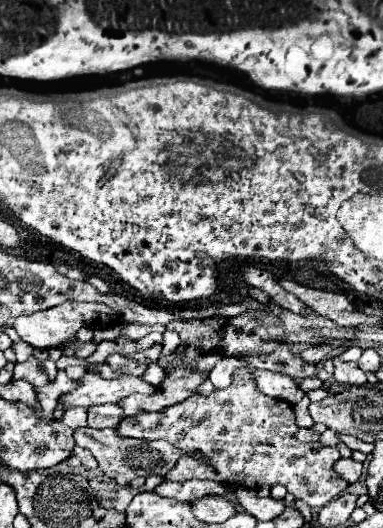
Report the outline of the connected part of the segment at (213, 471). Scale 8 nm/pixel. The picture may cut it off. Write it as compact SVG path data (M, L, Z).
M240 367L232 375L232 385L226 389L214 389L210 395L192 395L186 401L166 407L156 413L140 413L134 417L124 417L118 425L118 435L122 437L136 437L136 439L164 439L178 449L184 451L198 451L212 461L212 467L202 465L194 459L180 459L176 467L166 475L168 481L188 481L188 479L212 479L226 487L246 487L246 489L260 489L262 485L284 485L288 493L296 499L304 499L310 507L324 507L328 501L336 499L348 487L348 481L342 477L334 477L334 461L340 459L336 447L318 447L316 443L298 443L292 435L298 431L294 423L294 411L290 403L268 397L256 389L254 377L248 369Z

